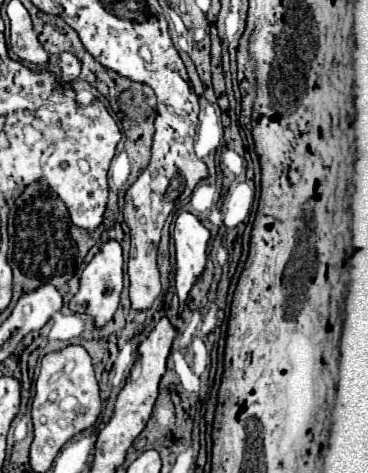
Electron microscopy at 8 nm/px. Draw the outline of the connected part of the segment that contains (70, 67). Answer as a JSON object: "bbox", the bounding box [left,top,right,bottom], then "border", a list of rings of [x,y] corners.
{"bbox":[60,52,80,82],"border":[[[64,52],[60,58],[60,66],[62,66],[62,80],[64,82],[72,82],[78,78],[80,72],[80,62],[78,56],[72,52]]]}

